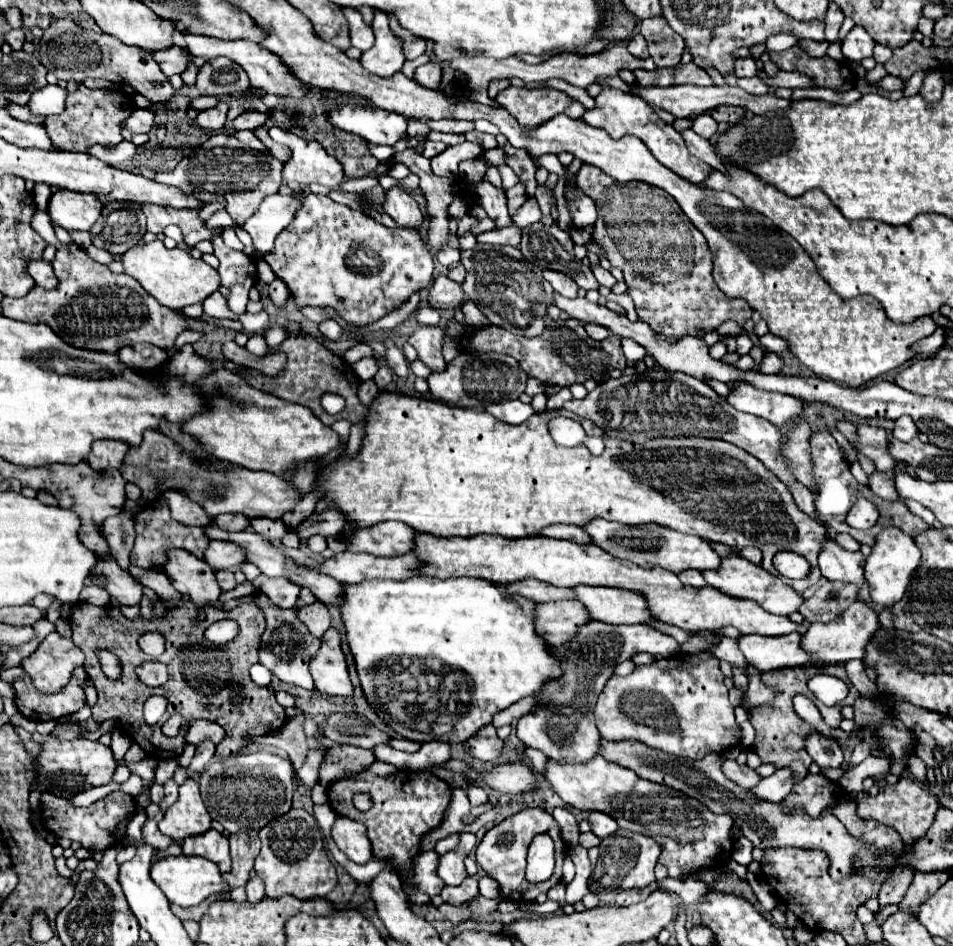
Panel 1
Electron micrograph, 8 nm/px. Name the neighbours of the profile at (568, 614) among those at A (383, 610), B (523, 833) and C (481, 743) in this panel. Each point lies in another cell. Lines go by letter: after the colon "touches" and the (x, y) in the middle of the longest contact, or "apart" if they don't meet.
A: touches (537, 631)
B: apart
C: apart

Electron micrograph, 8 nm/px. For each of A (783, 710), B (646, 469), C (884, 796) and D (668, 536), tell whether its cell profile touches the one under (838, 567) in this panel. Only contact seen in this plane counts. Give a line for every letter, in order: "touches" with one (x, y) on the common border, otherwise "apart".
A: apart
B: touches (819, 553)
C: apart
D: apart

